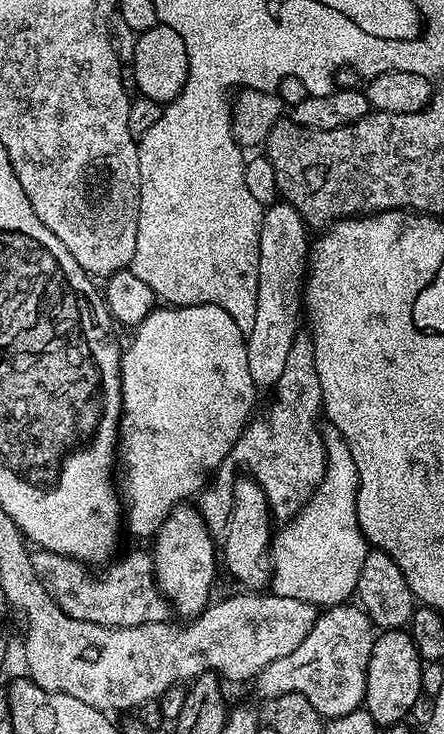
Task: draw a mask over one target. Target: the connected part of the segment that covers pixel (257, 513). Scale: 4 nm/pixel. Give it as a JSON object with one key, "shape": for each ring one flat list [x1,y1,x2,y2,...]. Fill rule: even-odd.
{"shape":[[251,478,237,479,232,485,232,509,228,519,228,527,222,533,222,564,228,567,228,572,243,587,248,590,264,590,269,587,272,578,272,558,270,555,270,531,268,527,274,524,271,508,268,507,266,494,260,489,260,485]]}

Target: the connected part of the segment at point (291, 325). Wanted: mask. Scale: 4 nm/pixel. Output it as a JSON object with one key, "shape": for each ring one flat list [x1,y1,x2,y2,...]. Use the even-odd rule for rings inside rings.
{"shape":[[287,202,279,203,269,203,264,209,258,242,258,306,254,310,254,330,246,333,246,362,250,366,250,378,254,378,256,387,260,390,271,390,278,382,278,378,282,378,282,370,286,370,286,357,290,355,290,346,294,346,301,331,302,297,310,255,310,232,304,219,294,205]]}

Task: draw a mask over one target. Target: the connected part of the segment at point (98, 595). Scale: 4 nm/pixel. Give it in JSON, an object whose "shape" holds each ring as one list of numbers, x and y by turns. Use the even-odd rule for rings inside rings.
{"shape":[[43,550,32,552,34,574,38,574,42,586,46,586,46,590,55,598,56,605,66,614,70,614,70,618,78,618,82,622,94,622,106,628,129,628,130,626,142,626,143,624,165,623,170,616,170,605,163,594,160,593,160,587,156,584,156,576,152,572,151,555,147,551,132,552,125,560,118,560,105,567,109,568,101,574,99,580,94,573,87,572,84,569,87,567,81,561]]}

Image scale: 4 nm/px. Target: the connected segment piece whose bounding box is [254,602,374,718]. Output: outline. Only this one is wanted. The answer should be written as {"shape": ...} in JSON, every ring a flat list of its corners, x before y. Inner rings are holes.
{"shape":[[349,602,325,608,301,644,286,658,278,658,278,662,270,662,270,666,263,668,255,676,254,685,268,702,274,702,282,694,297,692,308,699,321,718,350,714,364,702,373,639,374,625,363,607]]}

